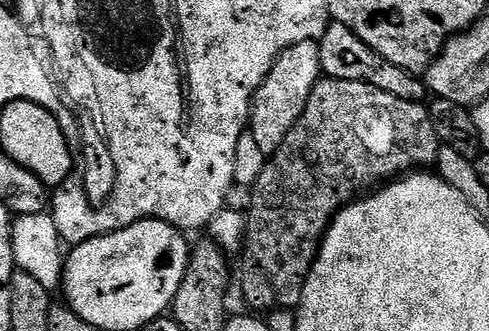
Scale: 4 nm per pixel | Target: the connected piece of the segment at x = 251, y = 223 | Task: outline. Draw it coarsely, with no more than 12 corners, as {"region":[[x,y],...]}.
{"region":[[321,77],[251,183],[240,294],[299,307],[336,213],[435,167],[424,102]]}

